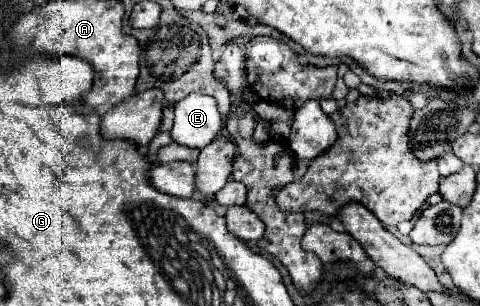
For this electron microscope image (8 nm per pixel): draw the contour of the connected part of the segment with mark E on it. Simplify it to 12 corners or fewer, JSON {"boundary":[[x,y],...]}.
{"boundary":[[216,99],[174,105],[172,139],[206,147],[224,127]]}

